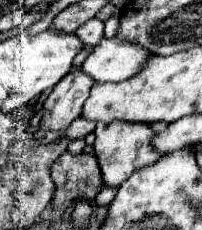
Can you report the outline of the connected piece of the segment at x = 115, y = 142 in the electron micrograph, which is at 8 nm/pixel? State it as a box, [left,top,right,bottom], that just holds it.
[95,122,165,188]

